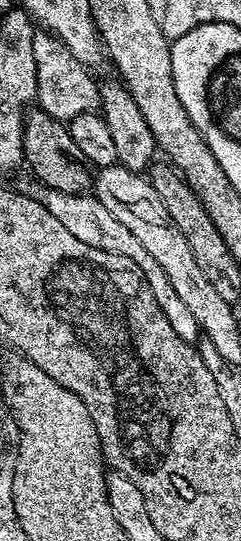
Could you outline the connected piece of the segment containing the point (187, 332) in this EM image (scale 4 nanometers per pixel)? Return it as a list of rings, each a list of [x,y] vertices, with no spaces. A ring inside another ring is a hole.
[[[46,187],[40,191],[42,193],[39,193],[39,199],[43,207],[47,207],[47,211],[51,211],[51,215],[55,215],[55,219],[59,219],[59,223],[63,223],[63,227],[67,227],[71,235],[75,235],[75,239],[80,239],[82,243],[91,243],[91,247],[99,247],[103,251],[111,251],[115,255],[123,255],[131,259],[136,269],[141,272],[154,306],[161,309],[163,315],[167,315],[167,323],[171,323],[171,331],[175,331],[175,335],[179,335],[179,339],[184,341],[193,343],[198,340],[199,330],[195,315],[191,315],[190,309],[183,304],[183,299],[175,295],[175,287],[171,287],[163,267],[155,263],[155,258],[145,250],[143,243],[139,243],[139,239],[135,239],[135,235],[131,235],[131,231],[127,231],[127,227],[123,227],[123,223],[119,223],[119,219],[115,219],[115,215],[111,215],[111,211],[107,211],[107,207],[103,207],[103,203],[97,200],[96,196],[64,193]]]

